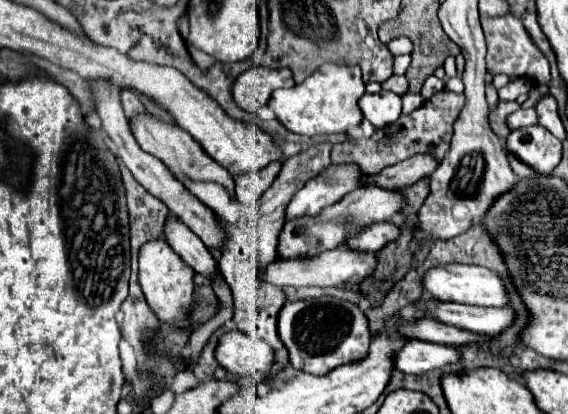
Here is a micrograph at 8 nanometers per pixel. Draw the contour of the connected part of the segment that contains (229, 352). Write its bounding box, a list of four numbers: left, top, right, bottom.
[215,330,273,376]

